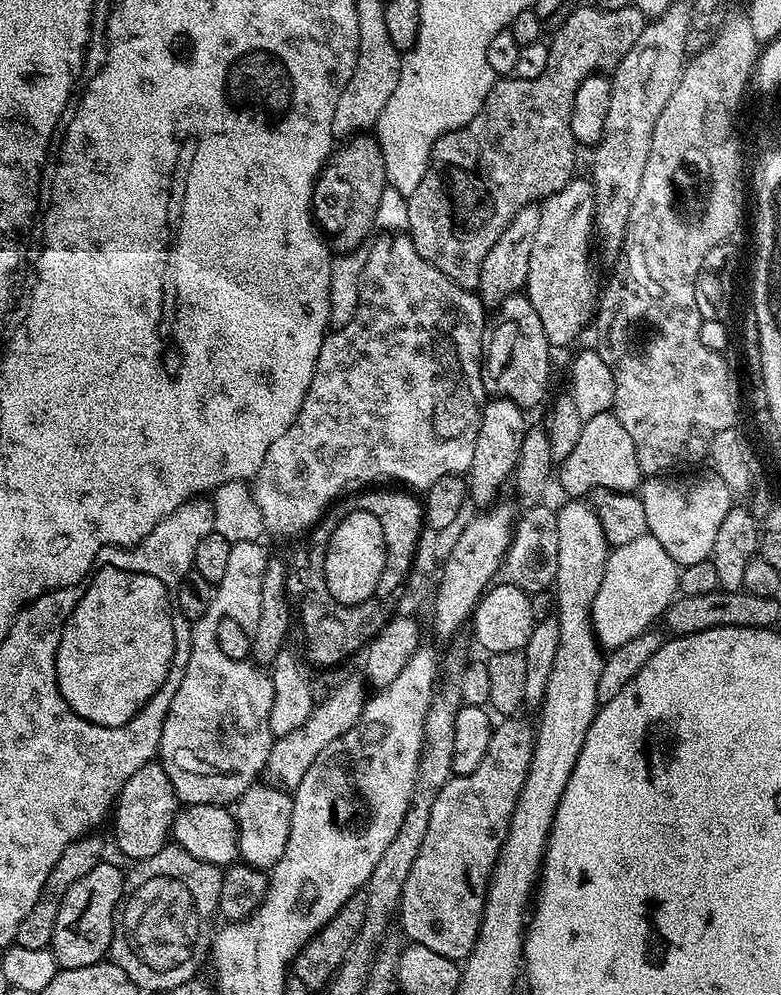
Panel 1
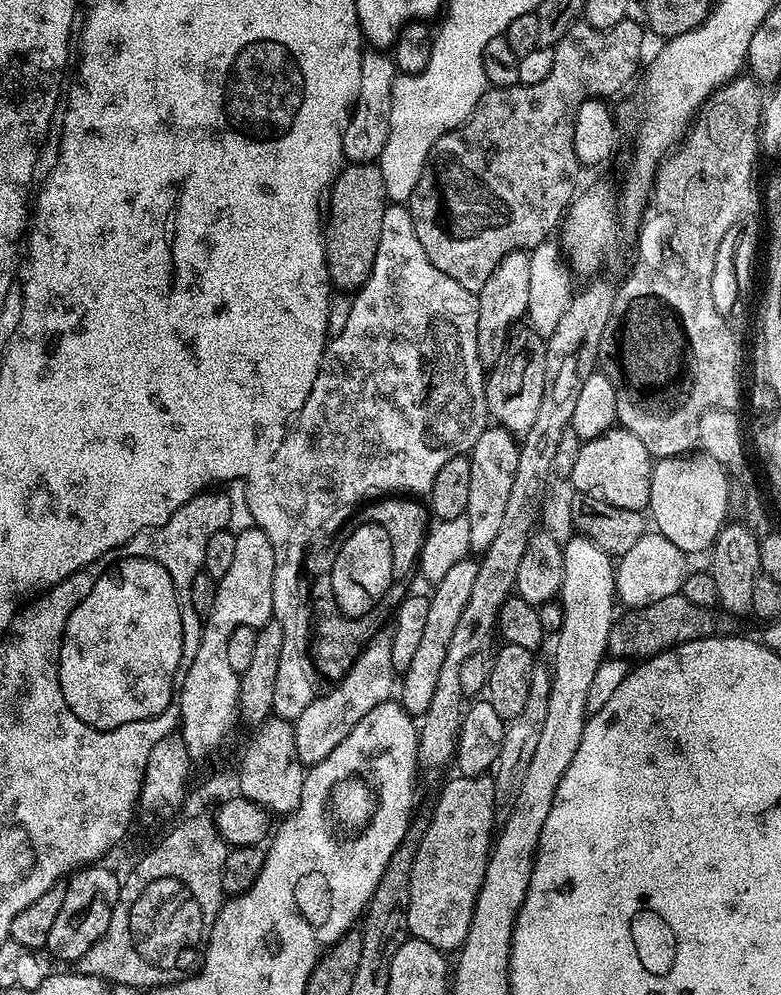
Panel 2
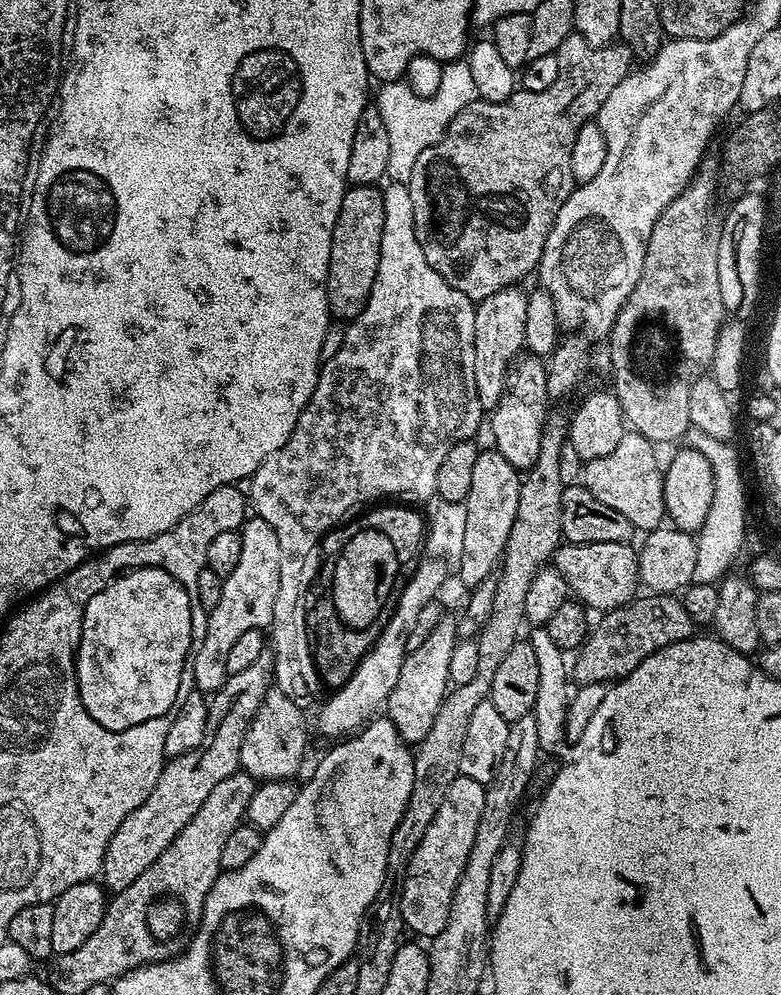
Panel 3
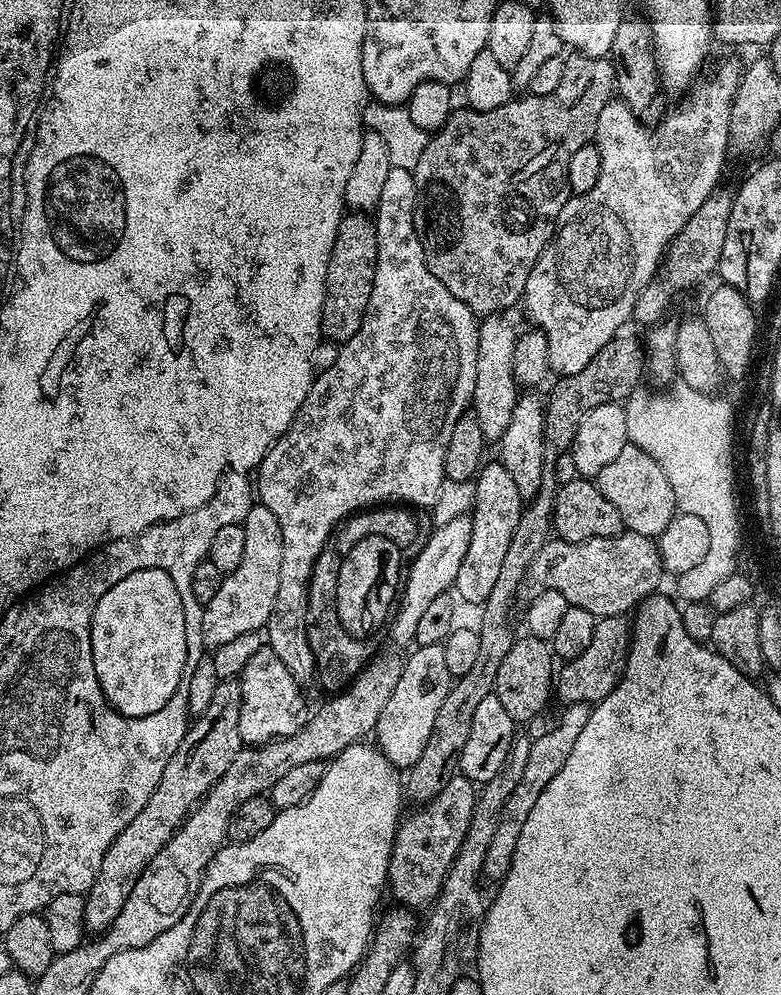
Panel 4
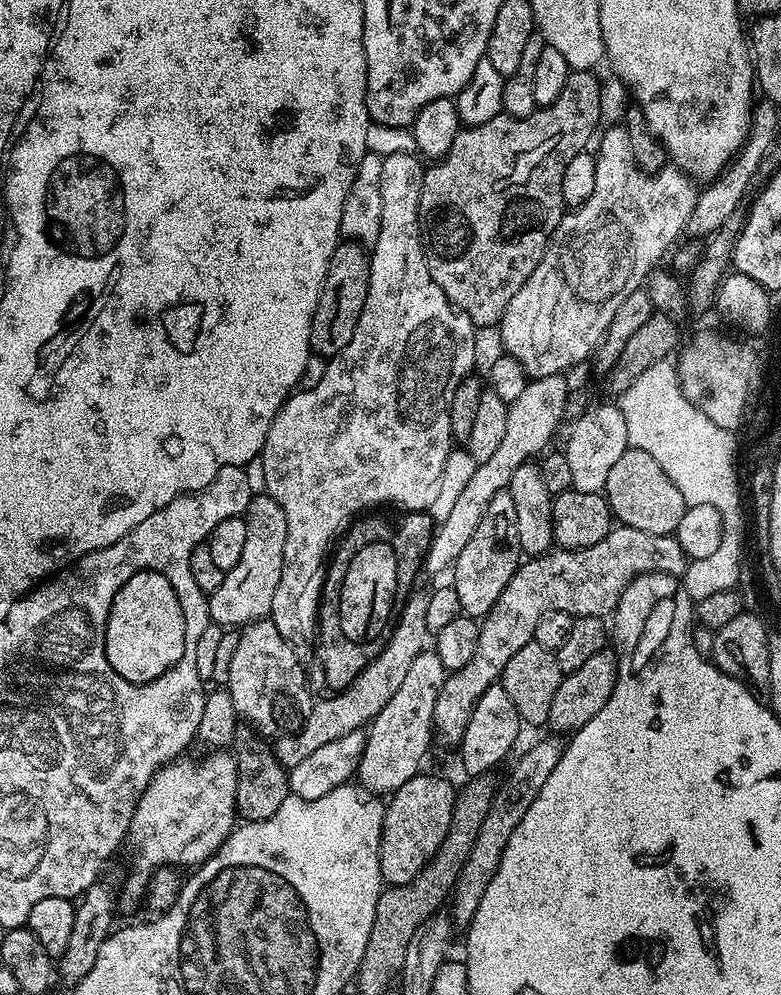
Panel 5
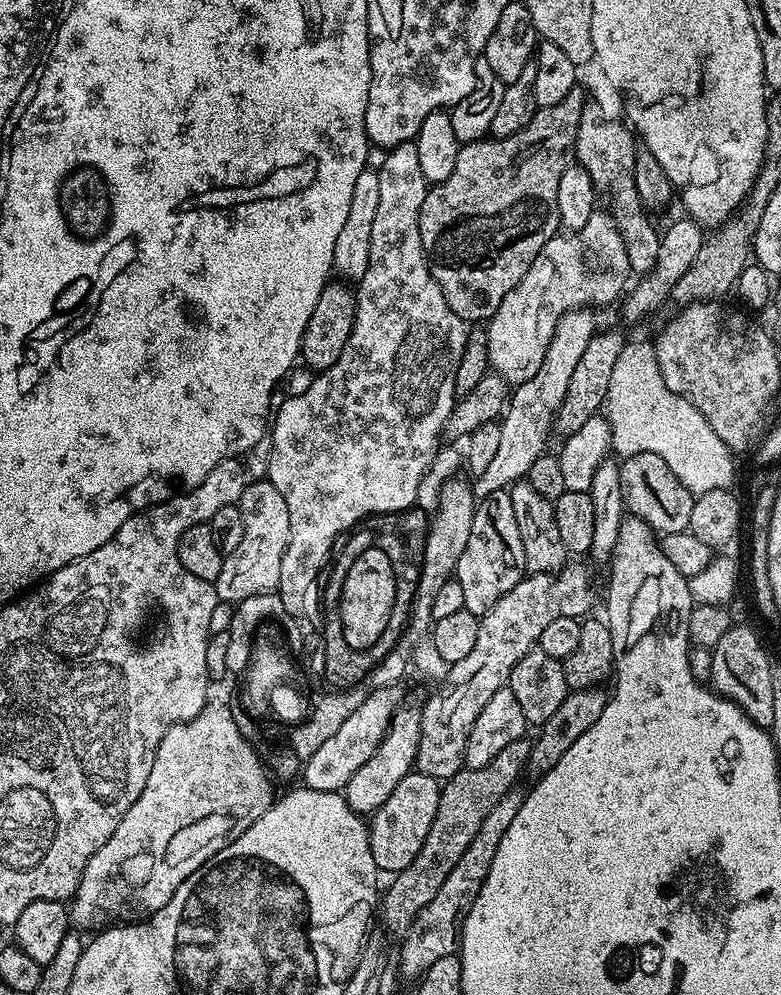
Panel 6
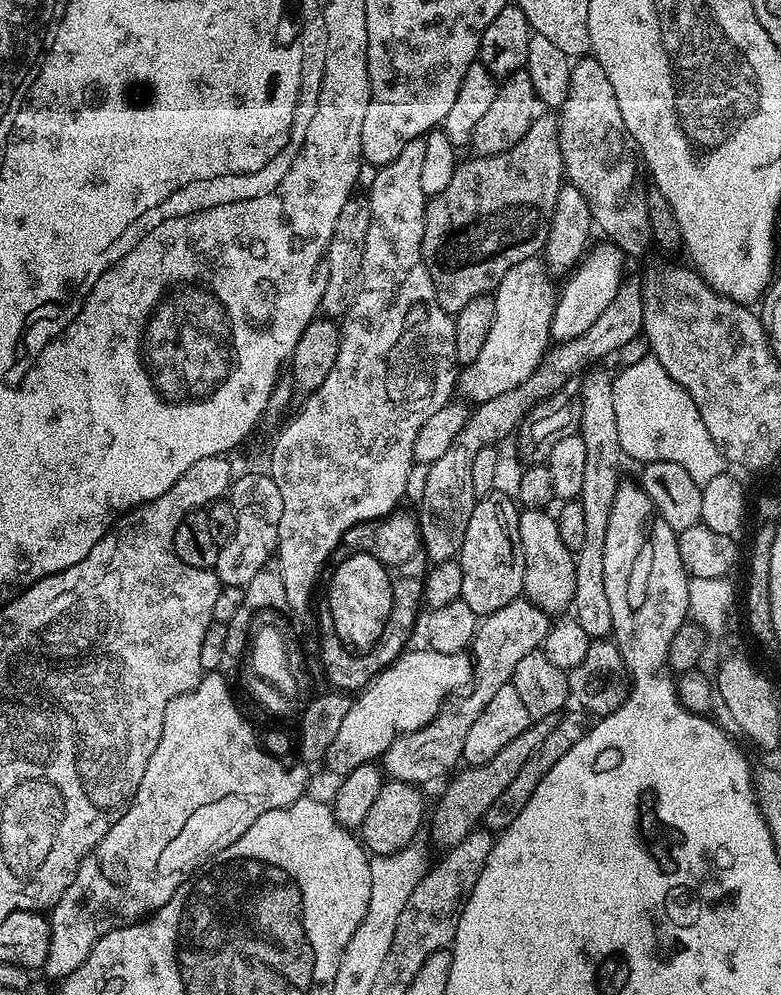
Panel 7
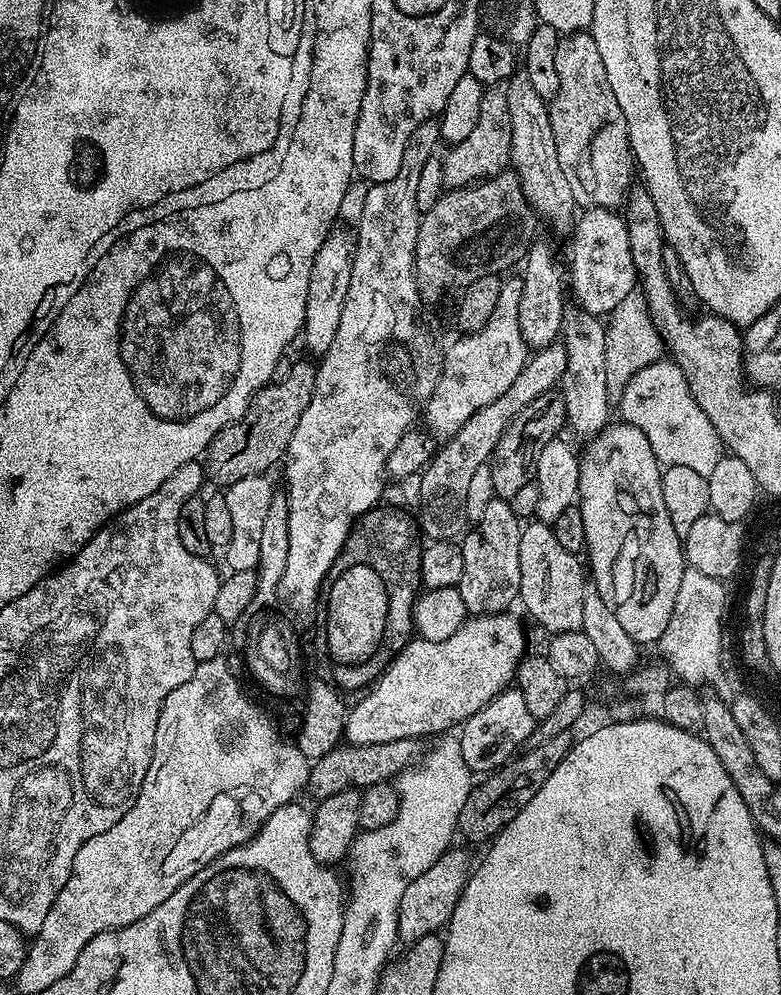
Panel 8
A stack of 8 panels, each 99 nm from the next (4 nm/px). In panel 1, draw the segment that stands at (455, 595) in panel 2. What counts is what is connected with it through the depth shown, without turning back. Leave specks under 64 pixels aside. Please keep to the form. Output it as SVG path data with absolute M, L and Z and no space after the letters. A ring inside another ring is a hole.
M497 502L477 511L466 526L450 554L442 560L444 569L436 584L436 597L432 600L432 628L440 640L451 641L460 627L469 623L477 604L490 585L497 579L504 563L504 553L512 541L512 529L518 512L515 507Z

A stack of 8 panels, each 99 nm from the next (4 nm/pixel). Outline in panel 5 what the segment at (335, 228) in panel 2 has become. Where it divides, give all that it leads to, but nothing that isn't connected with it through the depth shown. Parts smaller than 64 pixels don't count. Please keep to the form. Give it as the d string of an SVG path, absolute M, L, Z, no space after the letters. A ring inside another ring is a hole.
M341 242L336 245L318 306L312 315L310 346L313 353L331 358L348 345L350 338L354 338L354 330L358 330L358 318L362 318L362 306L366 306L366 290L370 282L369 259L369 253L362 244Z

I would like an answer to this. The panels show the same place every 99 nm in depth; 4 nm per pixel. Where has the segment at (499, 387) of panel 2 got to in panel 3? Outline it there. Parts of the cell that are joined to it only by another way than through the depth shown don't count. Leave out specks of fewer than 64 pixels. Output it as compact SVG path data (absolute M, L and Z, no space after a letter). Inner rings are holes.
M531 354L517 356L516 361L513 362L508 371L506 384L502 390L502 398L498 398L496 407L491 409L490 412L490 420L492 416L492 436L496 439L495 451L500 452L502 458L506 458L506 462L510 462L510 466L514 466L518 470L527 470L534 466L534 462L538 462L538 446L542 446L544 425L550 415L550 401L546 390L547 377L548 369L541 357Z

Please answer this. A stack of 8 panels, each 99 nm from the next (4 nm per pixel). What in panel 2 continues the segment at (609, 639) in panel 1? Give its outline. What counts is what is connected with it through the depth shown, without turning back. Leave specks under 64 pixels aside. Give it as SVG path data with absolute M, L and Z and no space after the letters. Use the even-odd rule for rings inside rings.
M649 530L631 550L619 557L615 565L616 595L625 609L644 608L650 602L658 602L658 598L670 598L677 595L684 579L690 573L689 557L678 546L670 542L657 530Z

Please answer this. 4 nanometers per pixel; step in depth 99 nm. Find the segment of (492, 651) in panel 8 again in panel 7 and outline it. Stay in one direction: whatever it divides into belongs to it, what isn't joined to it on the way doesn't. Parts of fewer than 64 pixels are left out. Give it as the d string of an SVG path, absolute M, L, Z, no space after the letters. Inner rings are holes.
M421 646L417 652L412 651L405 651L391 665L383 668L359 693L360 700L353 699L350 710L346 710L346 718L342 718L342 727L338 729L334 742L330 742L330 750L326 757L326 765L328 764L330 771L337 772L337 777L346 777L350 774L350 770L358 766L379 761L384 751L390 746L390 742L394 742L397 736L405 736L408 732L422 730L422 726L426 726L440 713L445 700L469 687L473 659L467 651L438 654L427 646Z

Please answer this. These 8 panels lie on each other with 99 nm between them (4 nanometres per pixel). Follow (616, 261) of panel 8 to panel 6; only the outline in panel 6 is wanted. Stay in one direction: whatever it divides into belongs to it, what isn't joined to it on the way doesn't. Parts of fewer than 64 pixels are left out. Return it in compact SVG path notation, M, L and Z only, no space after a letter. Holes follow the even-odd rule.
M581 306L567 312L558 322L554 330L554 338L550 338L550 346L546 346L546 358L542 366L538 366L538 374L526 382L515 385L511 393L508 406L502 413L499 421L502 434L498 450L486 466L486 470L475 477L472 484L472 493L477 498L483 498L503 492L509 486L517 483L521 478L527 477L530 466L539 456L545 455L548 444L548 431L556 424L556 415L566 398L566 390L570 386L570 378L586 346L590 346L590 338L596 335L598 325L596 316L591 307Z

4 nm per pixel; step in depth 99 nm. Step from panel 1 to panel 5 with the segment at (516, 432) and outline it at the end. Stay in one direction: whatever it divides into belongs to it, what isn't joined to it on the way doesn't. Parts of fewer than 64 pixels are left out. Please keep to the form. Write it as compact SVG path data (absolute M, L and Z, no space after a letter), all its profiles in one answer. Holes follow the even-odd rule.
M505 490L490 498L490 506L486 506L482 522L478 522L478 530L474 530L474 538L466 542L466 550L458 554L455 564L450 569L450 587L458 594L461 613L473 618L487 616L521 563L522 553L518 538L518 518L514 515L514 498L510 498L510 494Z

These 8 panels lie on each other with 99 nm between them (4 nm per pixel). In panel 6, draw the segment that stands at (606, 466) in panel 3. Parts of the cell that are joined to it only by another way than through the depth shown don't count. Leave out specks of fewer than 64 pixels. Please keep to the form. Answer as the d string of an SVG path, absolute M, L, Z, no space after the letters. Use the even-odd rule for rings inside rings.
M643 452L626 456L619 461L619 466L622 498L625 509L631 515L649 524L657 534L682 532L687 529L694 497L690 490L686 490L686 486L682 486L674 470L670 470L670 466L666 466L666 462L658 458L658 454Z

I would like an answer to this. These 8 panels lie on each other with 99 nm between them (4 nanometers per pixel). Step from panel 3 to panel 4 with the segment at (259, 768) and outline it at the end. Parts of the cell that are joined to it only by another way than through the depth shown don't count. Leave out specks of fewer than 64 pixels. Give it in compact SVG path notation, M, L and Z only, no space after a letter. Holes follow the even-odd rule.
M260 648L242 669L238 679L242 690L242 710L238 718L241 745L268 744L271 740L281 740L302 730L310 712L309 709L304 709L304 700L300 697L301 685L272 648Z

